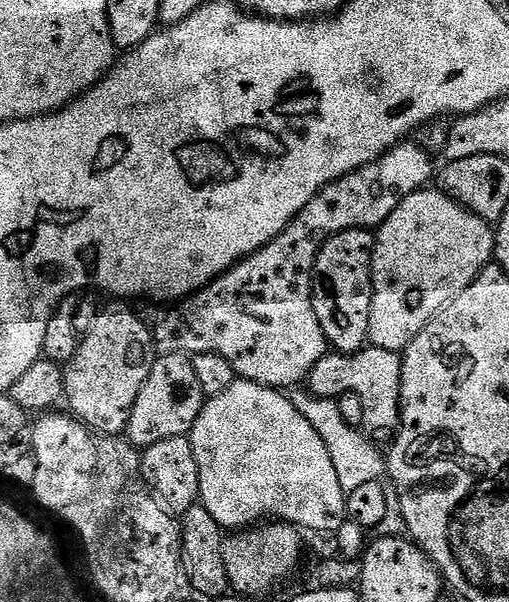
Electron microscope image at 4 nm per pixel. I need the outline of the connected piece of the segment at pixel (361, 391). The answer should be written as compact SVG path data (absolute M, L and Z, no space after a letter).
M363 346L353 354L338 354L338 357L319 355L308 373L309 391L317 397L334 398L339 395L338 380L345 391L355 392L363 407L361 427L367 433L393 433L400 423L400 386L402 385L402 358L398 352L387 348Z

